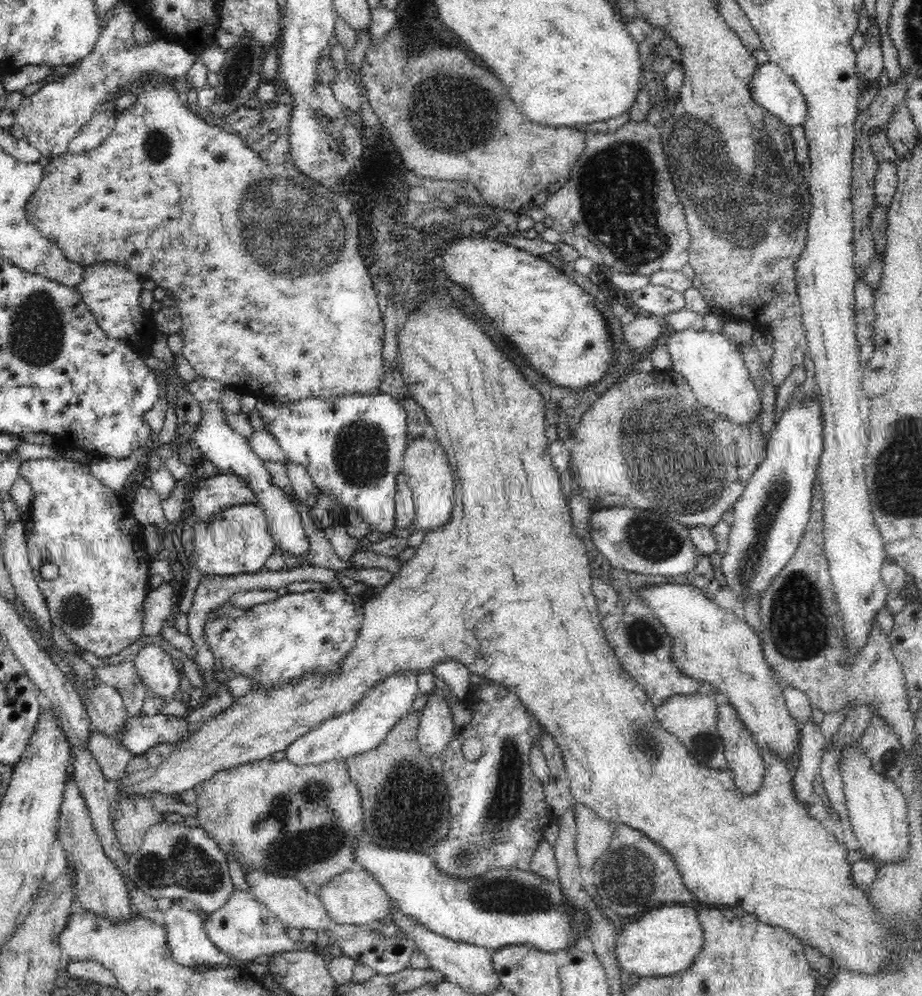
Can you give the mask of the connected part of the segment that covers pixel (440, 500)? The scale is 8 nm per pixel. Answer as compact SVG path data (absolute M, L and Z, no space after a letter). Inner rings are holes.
M416 438L405 448L403 463L404 478L414 497L415 517L411 524L413 530L430 531L446 524L454 506L455 482L445 448L426 438Z

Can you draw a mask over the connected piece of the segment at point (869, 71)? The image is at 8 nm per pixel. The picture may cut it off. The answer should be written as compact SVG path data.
M877 21L869 24L869 38L863 47L857 52L857 74L861 80L865 80L869 86L876 86L874 82L883 69L882 47L880 43L880 31Z

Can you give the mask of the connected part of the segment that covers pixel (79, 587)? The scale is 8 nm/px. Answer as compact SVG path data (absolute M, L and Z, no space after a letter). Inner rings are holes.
M63 457L23 460L19 476L24 476L33 490L30 512L24 520L24 533L31 570L49 611L50 622L84 650L109 660L143 636L144 598L150 589L148 570L154 560L146 551L144 526L138 523L131 507L120 496L90 473L88 464ZM42 564L56 564L59 576L52 580L40 577Z

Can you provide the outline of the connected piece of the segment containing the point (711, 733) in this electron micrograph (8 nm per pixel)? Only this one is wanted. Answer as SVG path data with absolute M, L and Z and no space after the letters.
M697 692L696 695L676 695L663 705L655 707L658 723L662 729L676 736L692 755L694 762L706 768L726 768L728 761L725 759L724 744L721 744L717 728L718 704L715 694Z

